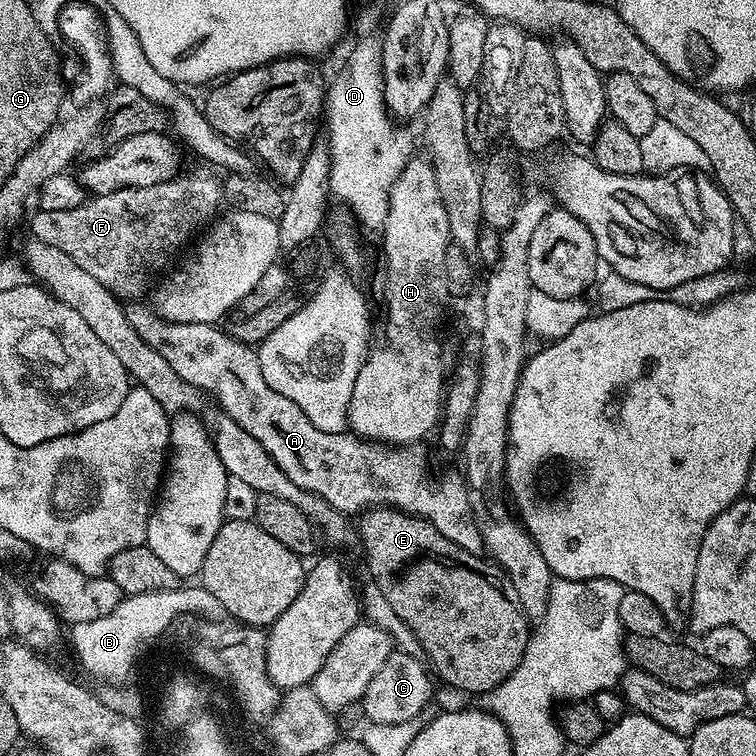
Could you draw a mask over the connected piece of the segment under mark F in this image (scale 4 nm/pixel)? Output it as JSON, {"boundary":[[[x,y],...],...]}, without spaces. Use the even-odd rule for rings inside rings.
{"boundary":[[[208,172],[184,174],[152,188],[124,188],[104,195],[93,195],[76,208],[37,211],[37,216],[32,220],[31,235],[50,246],[56,246],[62,250],[62,254],[70,254],[70,258],[74,258],[74,262],[78,262],[86,274],[98,278],[98,282],[102,282],[102,286],[109,288],[117,298],[143,297],[140,295],[153,287],[157,277],[221,211],[221,181],[215,180]]]}

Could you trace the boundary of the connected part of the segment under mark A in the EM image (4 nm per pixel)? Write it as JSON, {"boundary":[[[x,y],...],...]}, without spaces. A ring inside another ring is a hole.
{"boundary":[[[148,302],[129,303],[124,313],[130,326],[138,330],[138,338],[142,338],[146,346],[158,350],[158,354],[162,354],[162,358],[170,362],[170,370],[174,370],[174,374],[178,374],[182,382],[194,386],[201,393],[209,392],[220,403],[219,411],[238,422],[238,426],[242,426],[242,430],[246,430],[246,434],[250,434],[250,438],[254,438],[258,446],[262,446],[266,454],[270,454],[270,458],[278,462],[282,474],[286,474],[286,478],[290,478],[294,486],[312,492],[315,496],[321,496],[331,508],[345,514],[360,514],[373,506],[387,506],[400,512],[409,512],[411,516],[421,516],[430,521],[443,536],[450,538],[450,542],[462,546],[462,550],[474,553],[481,551],[480,525],[476,523],[472,503],[468,497],[468,481],[459,471],[448,472],[445,476],[432,480],[431,474],[428,473],[428,452],[423,448],[423,443],[393,446],[375,440],[363,440],[348,430],[318,430],[318,426],[314,426],[306,418],[306,414],[302,414],[302,410],[298,410],[298,406],[290,402],[290,398],[285,398],[278,394],[278,390],[270,390],[270,386],[266,386],[266,378],[262,378],[260,353],[253,345],[235,340],[223,327],[220,328],[216,324],[163,320]]]}

